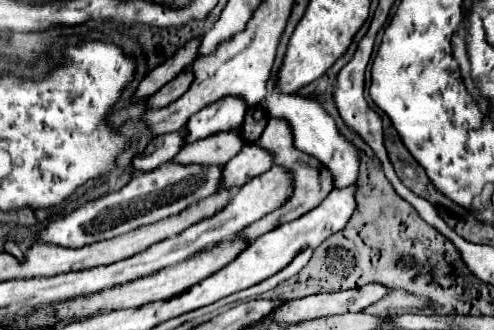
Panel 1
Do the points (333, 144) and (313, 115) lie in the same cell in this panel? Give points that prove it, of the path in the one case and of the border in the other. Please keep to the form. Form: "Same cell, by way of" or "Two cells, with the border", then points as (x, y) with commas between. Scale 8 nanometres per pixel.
Same cell, by way of (322, 129)

